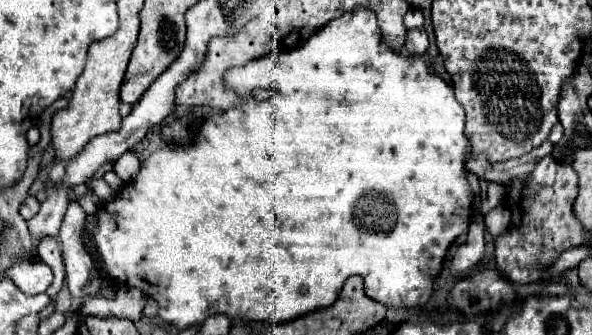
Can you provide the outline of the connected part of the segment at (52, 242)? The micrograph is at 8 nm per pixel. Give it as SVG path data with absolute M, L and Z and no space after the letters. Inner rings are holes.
M43 238L43 242L39 242L39 258L51 266L53 270L53 284L49 286L47 294L49 296L57 296L63 288L65 282L65 268L63 268L63 258L61 258L61 248L57 244L55 238Z

